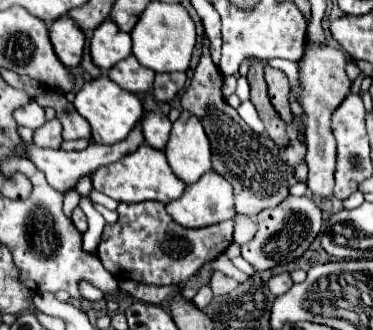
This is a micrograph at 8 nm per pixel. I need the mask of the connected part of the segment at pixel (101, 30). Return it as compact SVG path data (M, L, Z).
M111 19L103 21L91 37L91 57L103 71L131 55L131 35L121 31Z

